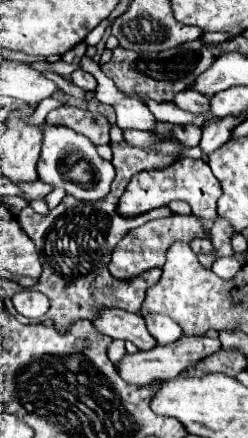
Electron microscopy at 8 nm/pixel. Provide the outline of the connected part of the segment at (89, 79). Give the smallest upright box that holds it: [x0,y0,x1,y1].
[72,68,96,90]

